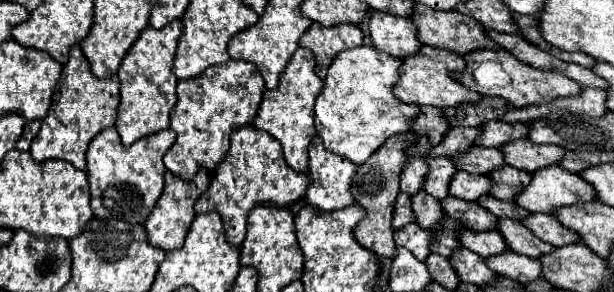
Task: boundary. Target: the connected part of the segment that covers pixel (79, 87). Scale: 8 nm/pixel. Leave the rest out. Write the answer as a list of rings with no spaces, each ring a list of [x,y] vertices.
[[[72,46],[70,50],[70,60],[62,68],[62,86],[60,94],[48,110],[48,116],[42,120],[40,132],[32,142],[30,154],[36,162],[44,162],[50,158],[58,160],[68,160],[72,166],[86,170],[86,148],[90,140],[102,132],[104,128],[114,126],[116,122],[116,112],[118,112],[118,76],[98,80],[90,72],[90,64],[84,58],[80,46]]]

